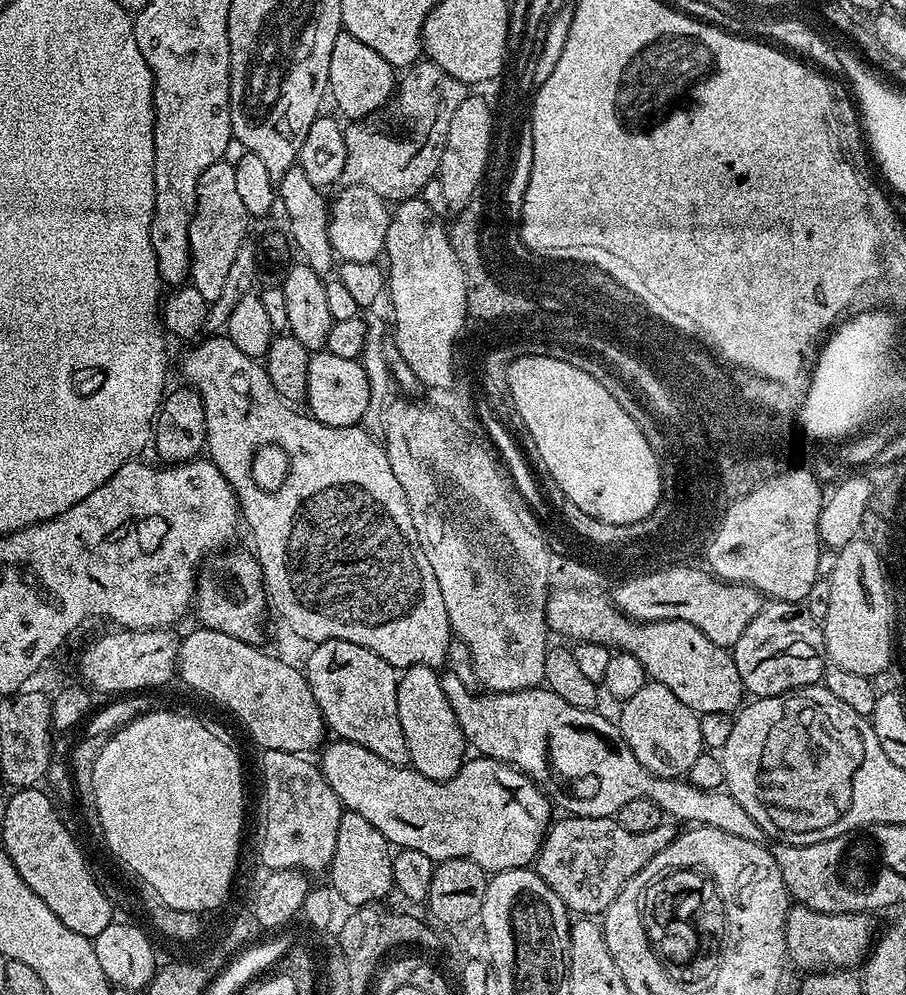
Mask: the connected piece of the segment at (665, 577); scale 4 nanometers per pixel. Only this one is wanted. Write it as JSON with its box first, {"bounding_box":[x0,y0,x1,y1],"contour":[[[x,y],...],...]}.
{"bounding_box":[614,564,766,649],"contour":[[[676,564],[673,568],[660,568],[657,572],[644,572],[641,576],[629,575],[620,581],[614,593],[616,607],[631,620],[690,622],[690,626],[698,626],[710,642],[731,649],[766,605],[765,597],[749,584],[721,580],[711,571],[701,568]]]}

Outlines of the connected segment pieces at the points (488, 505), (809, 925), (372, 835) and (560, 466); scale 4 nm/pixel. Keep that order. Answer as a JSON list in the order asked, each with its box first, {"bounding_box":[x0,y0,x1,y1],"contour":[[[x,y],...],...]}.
[{"bounding_box":[383,400,550,692],"contour":[[[395,400],[389,410],[389,417],[386,418],[386,430],[383,438],[384,449],[388,452],[390,466],[398,477],[402,490],[406,490],[406,502],[410,506],[410,518],[414,518],[414,530],[418,530],[418,542],[434,569],[434,578],[438,578],[438,590],[442,590],[442,602],[446,602],[446,614],[452,627],[455,639],[460,640],[468,647],[472,655],[472,672],[481,680],[483,687],[489,692],[517,692],[527,688],[535,688],[544,684],[544,663],[546,654],[550,647],[550,633],[542,627],[545,594],[546,573],[548,573],[548,556],[544,556],[544,544],[540,544],[540,532],[536,532],[538,524],[532,524],[532,519],[537,517],[532,509],[524,512],[528,503],[516,500],[516,493],[519,492],[511,479],[502,471],[501,465],[494,459],[493,453],[487,447],[479,448],[471,444],[466,437],[460,433],[460,428],[455,419],[446,418],[445,415],[432,412],[429,408],[419,408],[411,404],[401,404]]]},{"bounding_box":[784,906,874,970],"contour":[[[803,906],[789,907],[784,937],[788,960],[804,970],[852,970],[865,963],[874,943],[873,917],[867,912],[826,914]]]},{"bounding_box":[330,811,393,905],"contour":[[[345,811],[338,822],[338,838],[334,842],[334,854],[330,865],[330,884],[339,888],[343,897],[359,901],[363,905],[384,900],[393,891],[393,849],[388,840],[362,814]]]},{"bounding_box":[508,354,662,524],"contour":[[[520,354],[516,360],[508,365],[508,395],[510,404],[516,408],[517,413],[521,415],[524,423],[523,431],[532,436],[534,446],[537,447],[540,455],[539,463],[544,464],[544,468],[550,474],[551,482],[557,483],[561,488],[565,501],[578,506],[578,510],[585,511],[586,514],[592,515],[594,519],[600,519],[604,523],[612,524],[634,524],[640,519],[646,519],[655,511],[662,497],[662,475],[660,461],[654,450],[651,449],[650,443],[643,436],[642,430],[636,425],[634,418],[613,398],[602,386],[588,373],[584,373],[578,366],[570,365],[569,362],[560,361],[558,358],[543,356],[541,354],[527,355]]]}]

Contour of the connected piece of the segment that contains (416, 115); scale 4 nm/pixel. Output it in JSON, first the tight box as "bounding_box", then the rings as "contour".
{"bounding_box":[342,62,470,202],"contour":[[[417,62],[399,77],[396,91],[391,100],[379,112],[370,114],[365,120],[351,121],[343,129],[346,160],[342,177],[345,185],[357,184],[374,190],[387,202],[399,202],[419,197],[427,183],[437,179],[440,156],[446,146],[446,134],[450,134],[450,118],[458,106],[470,95],[469,85],[450,78],[439,66],[431,62]]]}

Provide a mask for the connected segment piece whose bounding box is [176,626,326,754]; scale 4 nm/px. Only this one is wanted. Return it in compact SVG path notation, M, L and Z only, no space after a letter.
M196 626L188 637L185 635L180 641L180 653L176 659L178 676L179 679L184 679L186 687L209 696L214 703L221 704L224 708L229 708L244 723L244 728L252 735L253 742L261 744L259 746L261 749L286 750L301 754L312 754L312 751L315 753L325 743L326 725L318 710L318 702L314 702L308 677L301 669L299 672L294 665L287 664L286 661L263 652L264 650L263 647L255 644L230 638L230 634Z

